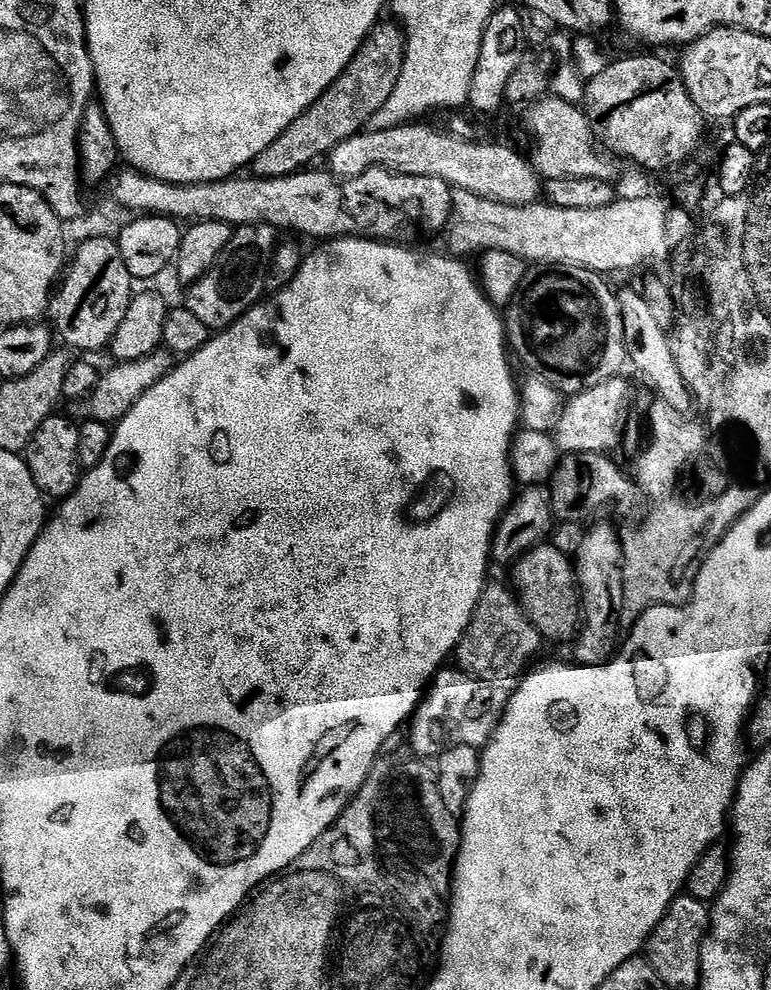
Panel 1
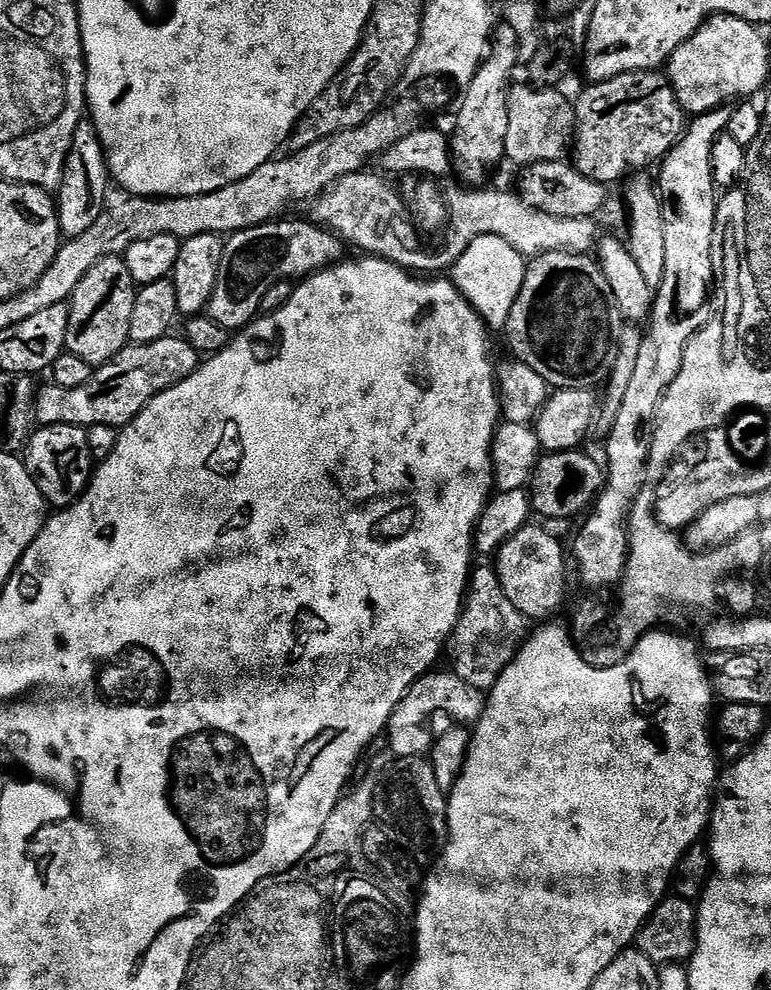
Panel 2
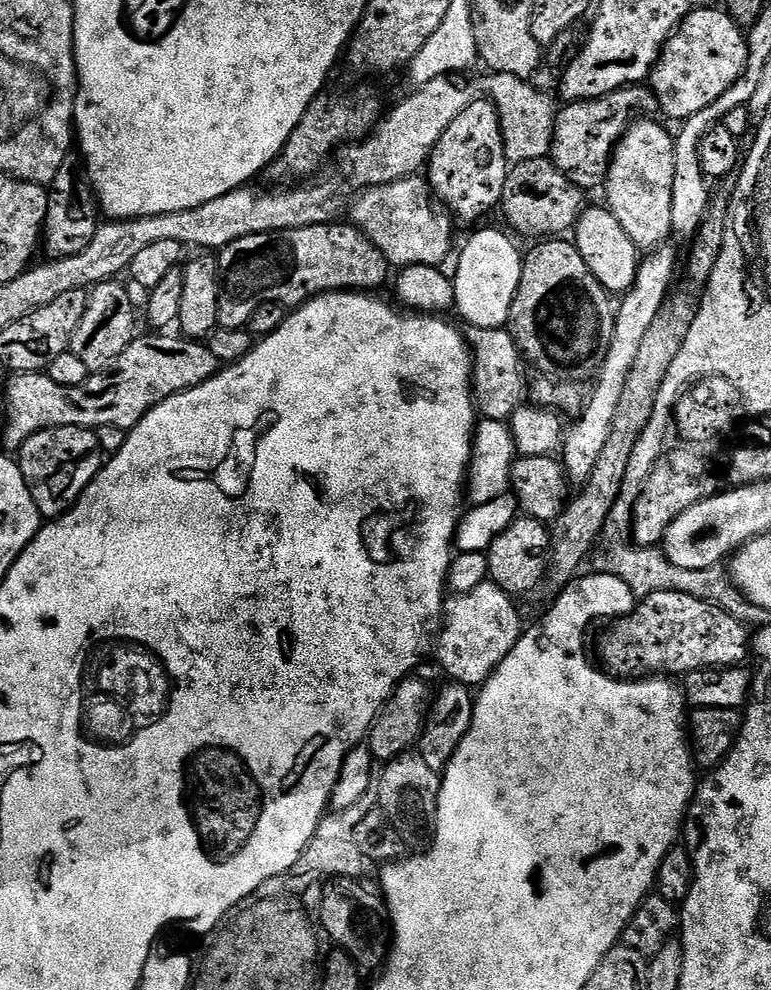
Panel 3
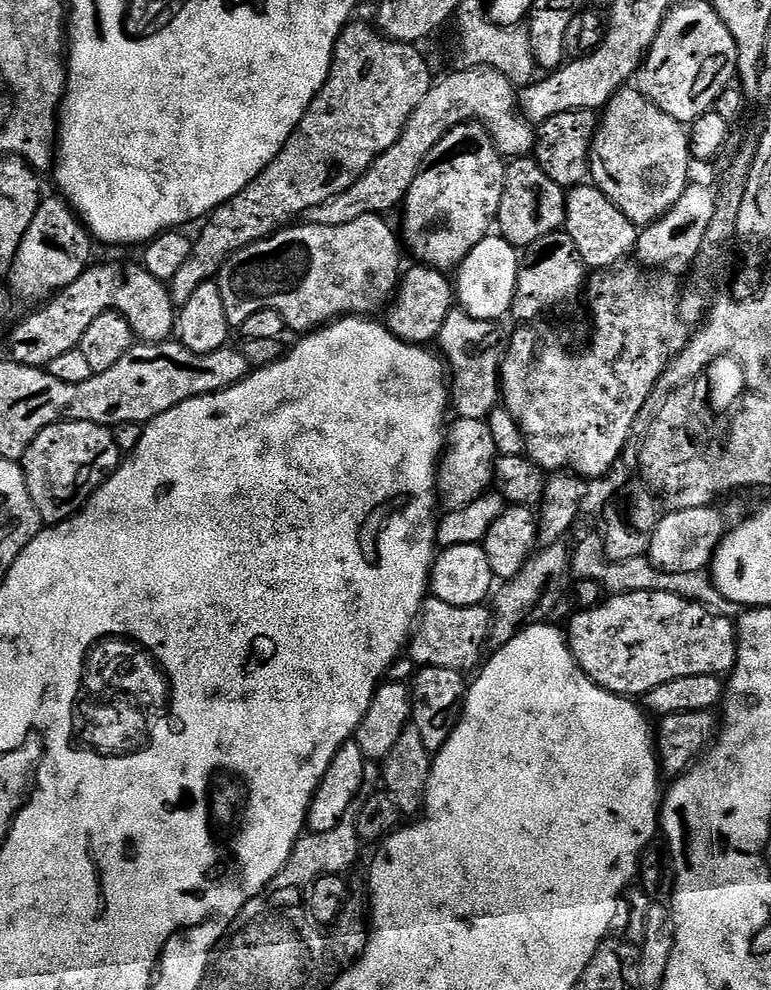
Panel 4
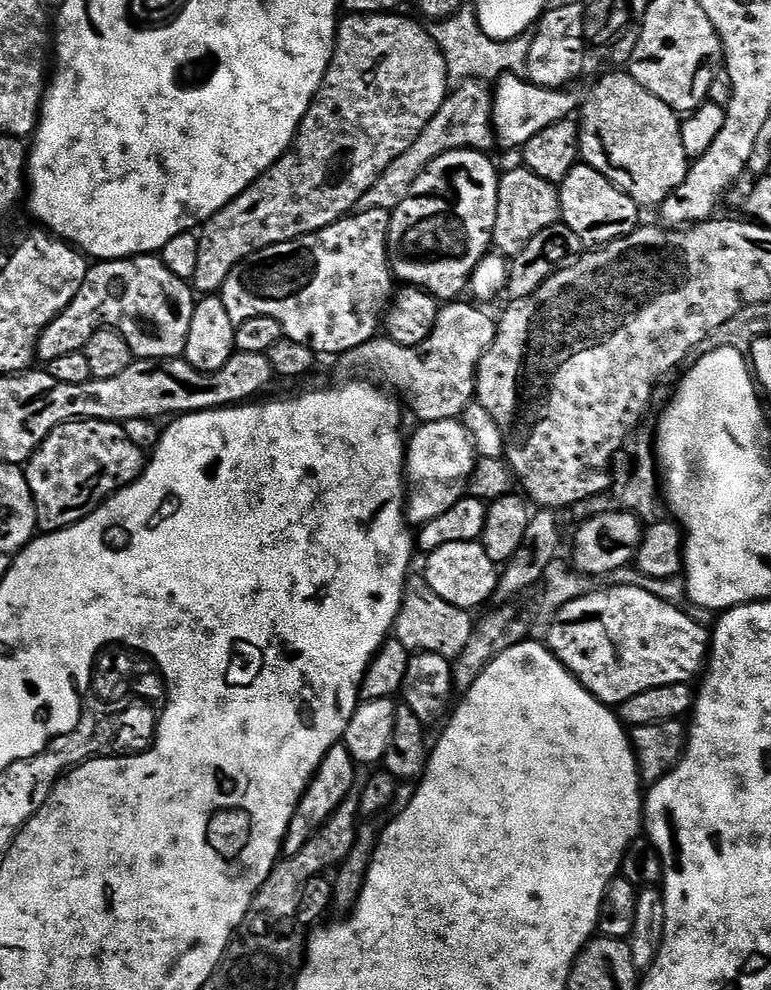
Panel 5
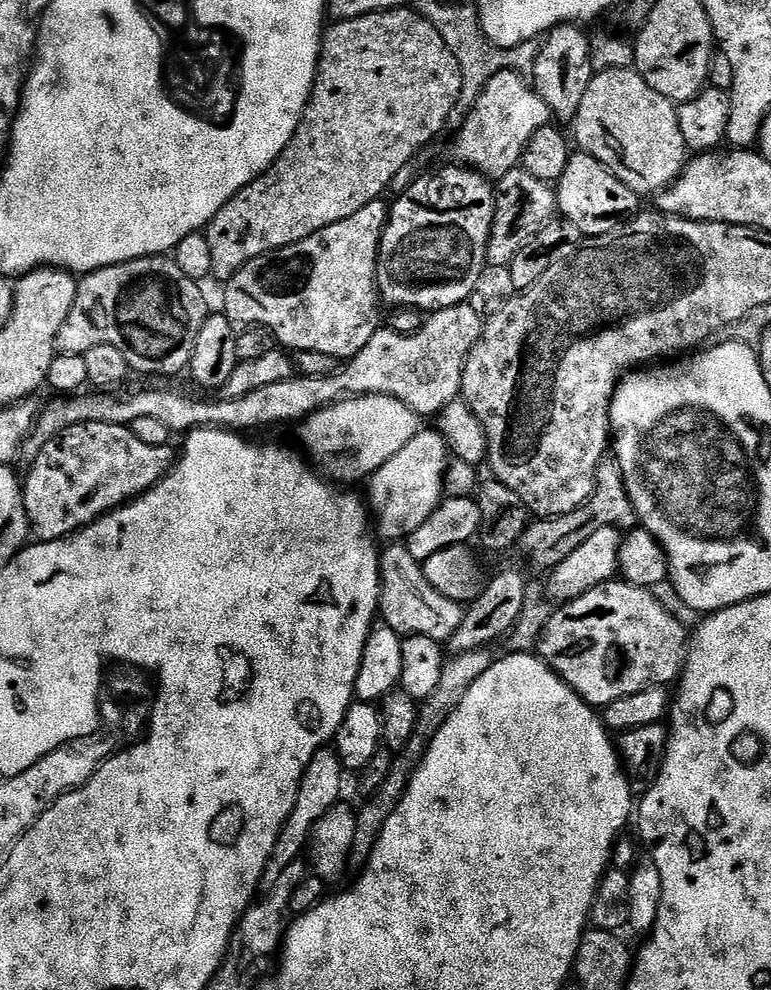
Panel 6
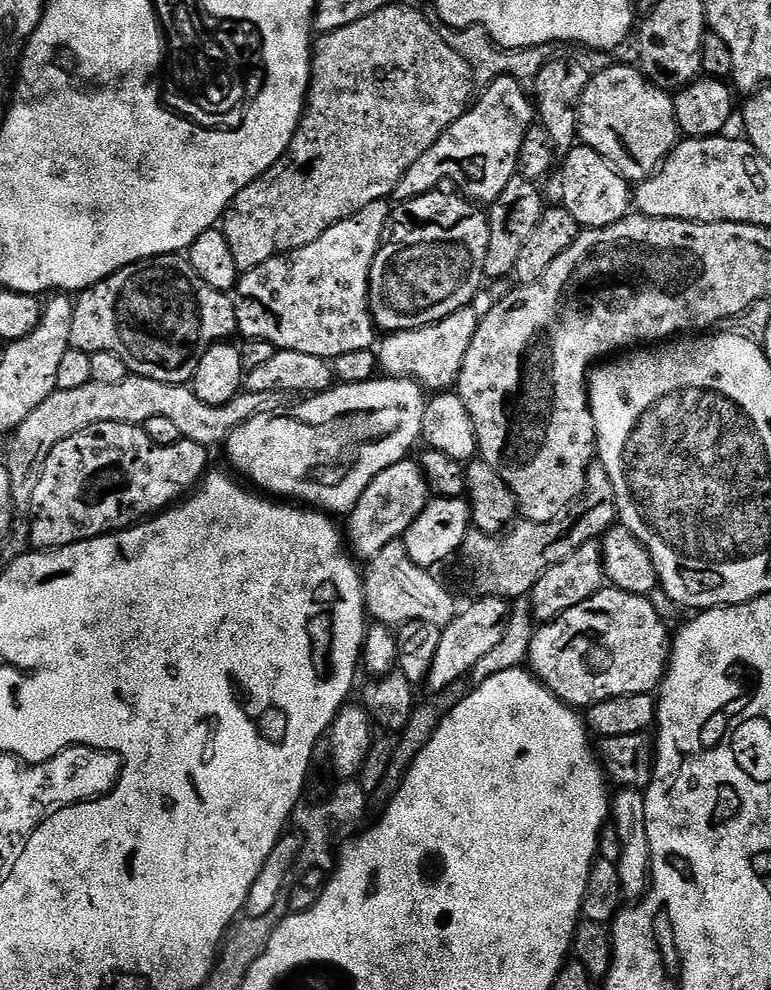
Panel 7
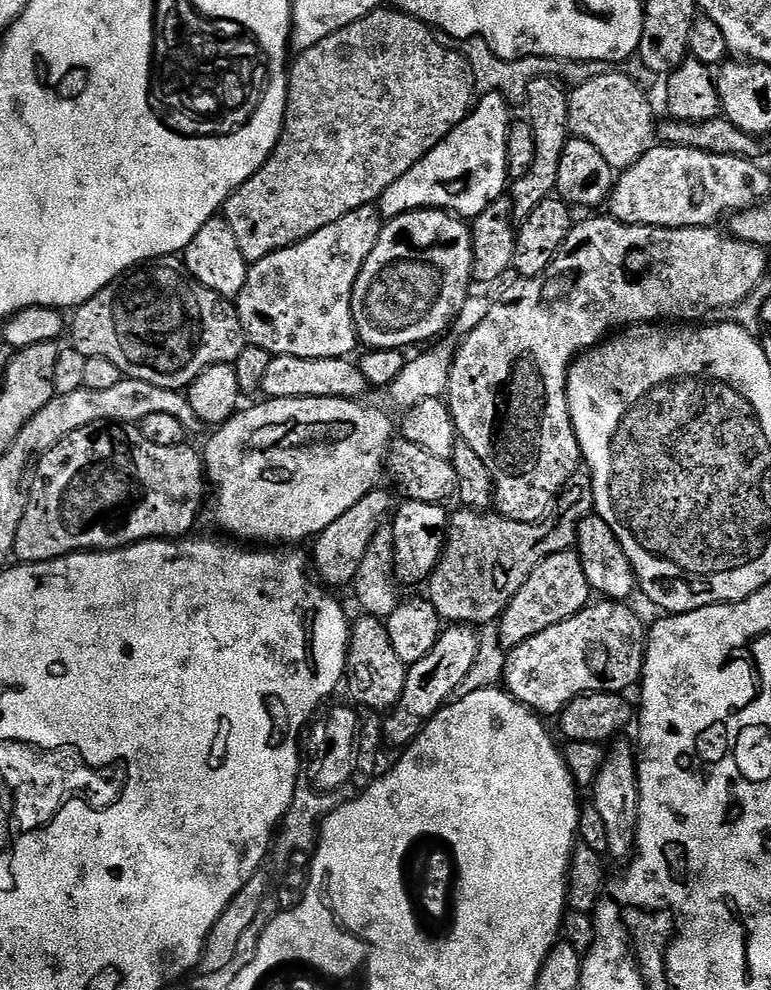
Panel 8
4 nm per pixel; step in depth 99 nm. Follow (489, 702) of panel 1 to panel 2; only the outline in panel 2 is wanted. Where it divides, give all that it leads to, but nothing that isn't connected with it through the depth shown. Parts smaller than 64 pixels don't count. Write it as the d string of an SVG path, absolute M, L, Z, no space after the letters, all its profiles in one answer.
M433 670L427 672L422 678L410 686L410 690L398 702L394 714L388 719L386 737L388 736L388 748L393 753L393 757L401 756L424 756L431 749L434 743L434 732L428 729L428 719L441 712L444 716L449 716L449 721L460 726L472 726L484 713L486 696L481 689L470 686L458 678L458 674L451 670Z

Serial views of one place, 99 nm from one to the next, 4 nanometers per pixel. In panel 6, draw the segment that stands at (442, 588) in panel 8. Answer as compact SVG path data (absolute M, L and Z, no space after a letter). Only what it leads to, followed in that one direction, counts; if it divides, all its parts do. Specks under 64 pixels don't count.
M608 458L596 470L596 491L592 493L591 498L586 503L579 504L574 510L570 510L570 514L533 519L521 534L518 548L532 559L534 567L551 570L558 566L558 562L562 562L562 558L578 550L578 546L582 546L582 542L586 542L590 534L603 528L631 530L637 527L637 524L620 467L615 459Z

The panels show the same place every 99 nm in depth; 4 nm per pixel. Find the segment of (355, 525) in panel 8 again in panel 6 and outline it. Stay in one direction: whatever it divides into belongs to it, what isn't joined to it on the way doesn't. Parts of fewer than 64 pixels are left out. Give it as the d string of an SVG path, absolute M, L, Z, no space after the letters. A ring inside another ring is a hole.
M422 430L390 462L386 462L376 472L372 473L368 488L367 503L370 505L371 515L374 517L374 528L380 531L384 542L400 542L430 514L445 499L444 473L448 471L450 453L448 444L440 437L439 431ZM372 503L372 504L371 504Z

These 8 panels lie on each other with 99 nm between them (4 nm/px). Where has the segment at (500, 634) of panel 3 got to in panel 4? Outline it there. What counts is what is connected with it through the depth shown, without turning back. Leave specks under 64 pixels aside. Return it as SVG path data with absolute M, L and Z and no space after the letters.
M428 598L425 599L418 623L410 637L412 660L420 668L441 668L467 673L468 668L474 667L475 669L481 663L485 655L484 644L486 648L491 634L492 613L487 607L481 605L452 606L447 602Z

